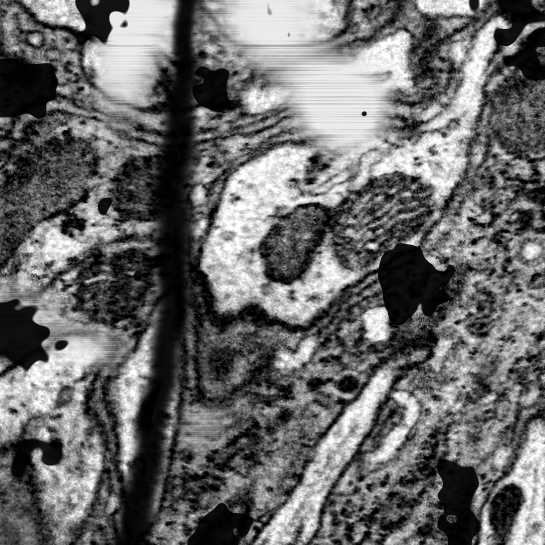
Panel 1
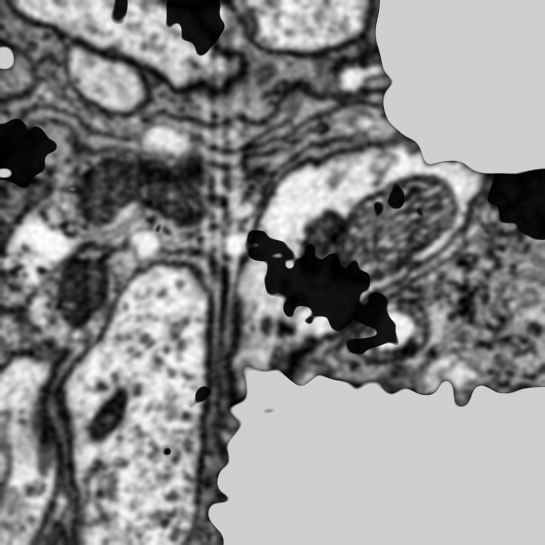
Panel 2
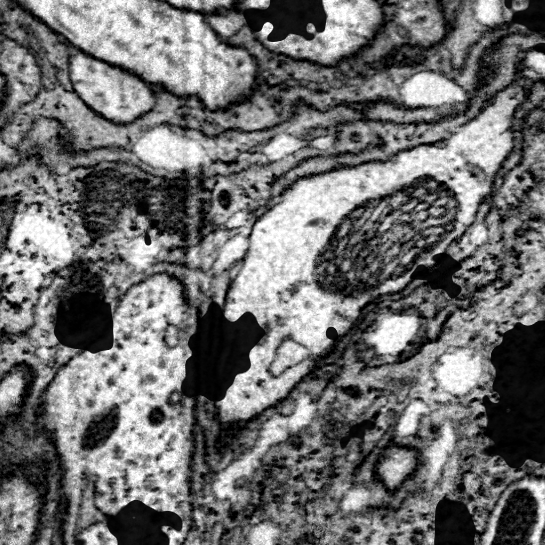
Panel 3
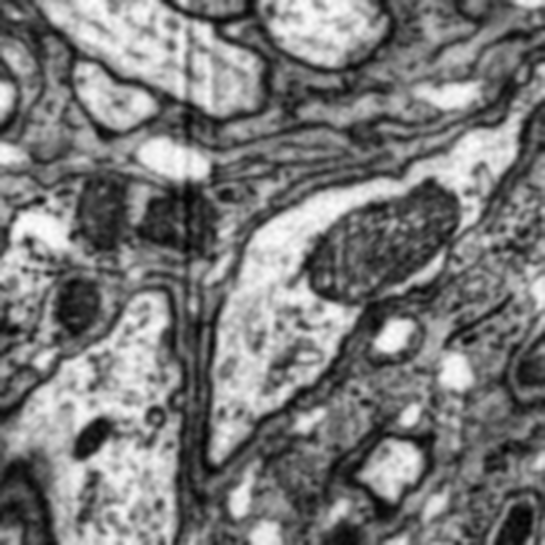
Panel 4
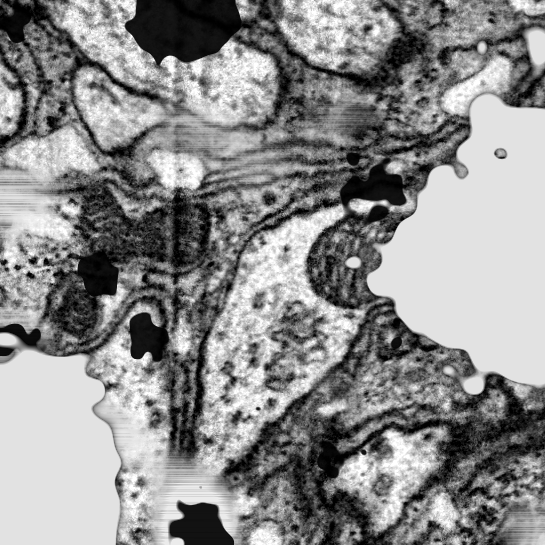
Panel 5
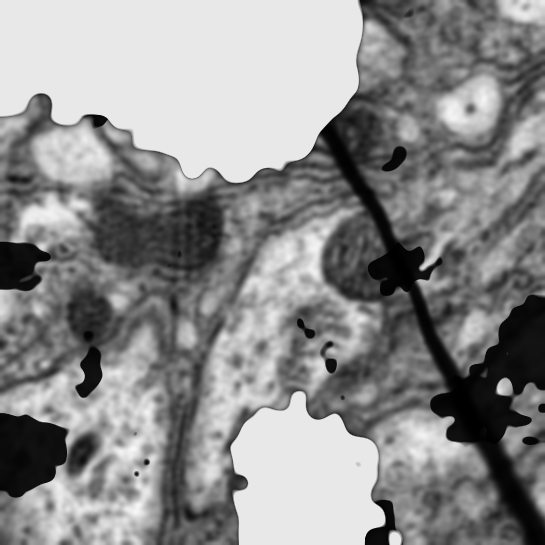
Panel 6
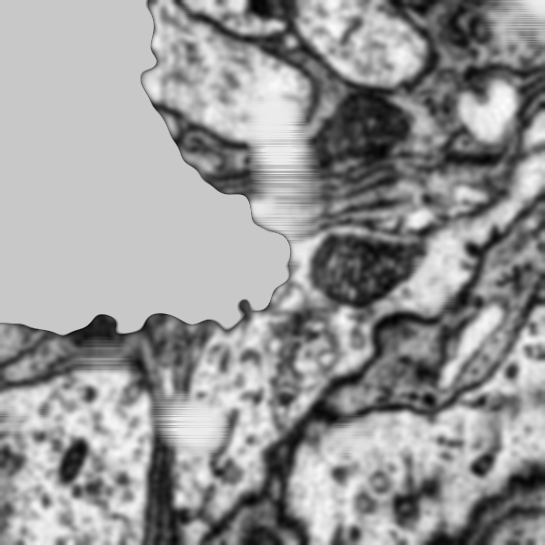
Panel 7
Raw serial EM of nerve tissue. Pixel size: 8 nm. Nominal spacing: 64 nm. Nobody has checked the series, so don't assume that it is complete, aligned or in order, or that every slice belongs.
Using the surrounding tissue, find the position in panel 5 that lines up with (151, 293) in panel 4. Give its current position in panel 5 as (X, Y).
(151, 293)

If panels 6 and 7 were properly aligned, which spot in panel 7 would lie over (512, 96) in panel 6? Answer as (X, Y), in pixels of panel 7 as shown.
(524, 89)

